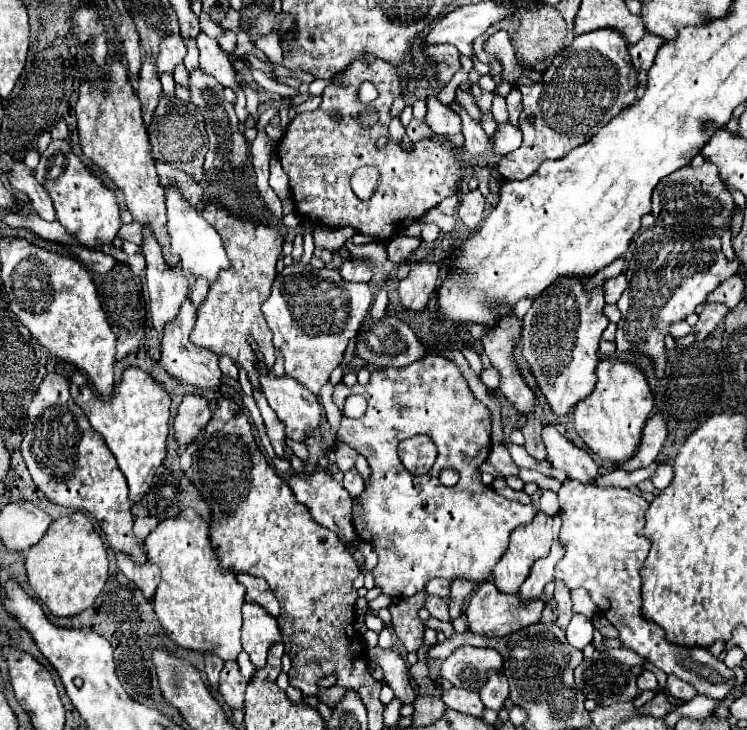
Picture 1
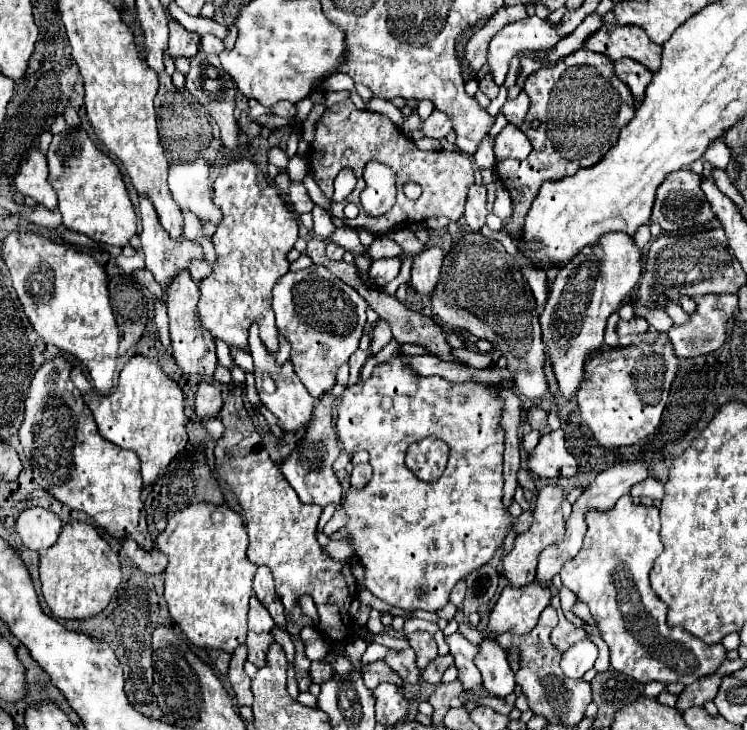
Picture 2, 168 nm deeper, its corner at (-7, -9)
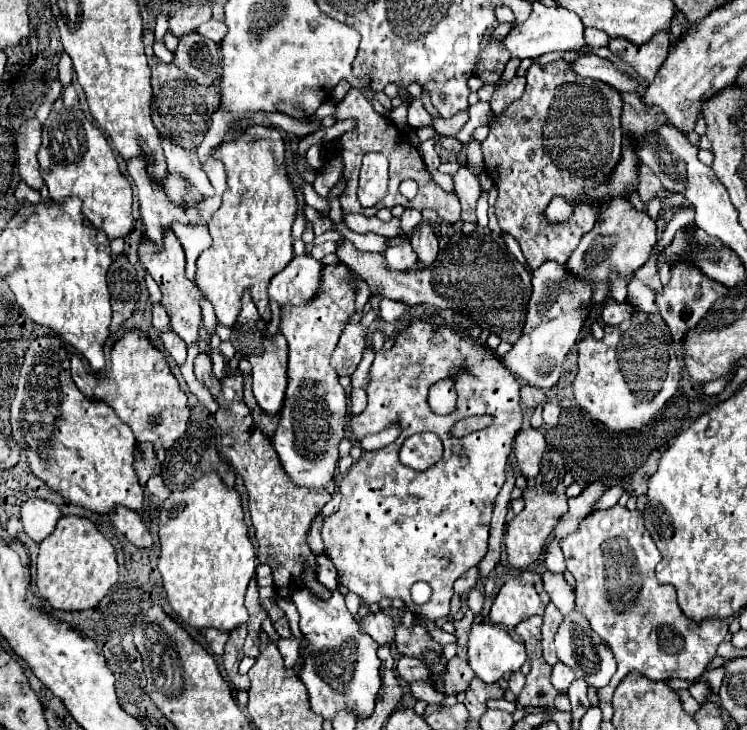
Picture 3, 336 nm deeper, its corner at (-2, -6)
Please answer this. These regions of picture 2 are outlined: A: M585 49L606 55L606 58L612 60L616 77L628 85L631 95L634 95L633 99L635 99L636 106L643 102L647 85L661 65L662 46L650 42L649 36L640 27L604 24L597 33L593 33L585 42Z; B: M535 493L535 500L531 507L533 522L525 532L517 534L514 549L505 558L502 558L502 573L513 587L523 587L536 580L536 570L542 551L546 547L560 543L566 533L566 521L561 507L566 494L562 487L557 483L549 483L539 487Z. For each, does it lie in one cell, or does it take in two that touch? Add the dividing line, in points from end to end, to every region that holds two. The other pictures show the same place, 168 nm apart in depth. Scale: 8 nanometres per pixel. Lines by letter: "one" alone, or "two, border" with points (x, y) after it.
A: two, border (613, 61), (622, 57), (632, 58), (653, 73)
B: one

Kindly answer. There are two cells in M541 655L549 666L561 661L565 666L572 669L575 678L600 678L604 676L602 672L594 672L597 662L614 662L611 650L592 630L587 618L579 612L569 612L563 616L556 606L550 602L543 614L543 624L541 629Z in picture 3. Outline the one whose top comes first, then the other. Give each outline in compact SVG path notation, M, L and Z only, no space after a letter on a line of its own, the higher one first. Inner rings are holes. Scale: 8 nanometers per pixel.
M550 602L543 614L543 624L541 629L541 655L549 666L559 661L555 649L555 635L558 627L561 624L563 615L558 611L558 608Z
M569 612L567 616L563 616L560 626L555 635L555 649L559 661L565 666L572 669L575 678L600 678L604 676L602 672L596 674L594 672L597 662L614 662L611 650L605 647L605 644L592 630L587 618L579 612Z

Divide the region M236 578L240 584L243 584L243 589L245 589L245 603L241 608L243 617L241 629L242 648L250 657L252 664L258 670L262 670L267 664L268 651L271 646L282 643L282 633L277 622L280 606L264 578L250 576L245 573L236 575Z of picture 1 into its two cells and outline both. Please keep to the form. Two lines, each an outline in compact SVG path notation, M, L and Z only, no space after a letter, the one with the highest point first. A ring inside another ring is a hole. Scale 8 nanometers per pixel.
M245 573L236 575L236 578L240 584L243 584L243 589L245 589L245 602L258 604L270 616L277 618L280 606L264 578L250 576Z
M245 602L241 613L243 626L241 643L252 664L262 670L267 664L268 651L274 644L282 643L282 633L277 618L270 616L258 604Z

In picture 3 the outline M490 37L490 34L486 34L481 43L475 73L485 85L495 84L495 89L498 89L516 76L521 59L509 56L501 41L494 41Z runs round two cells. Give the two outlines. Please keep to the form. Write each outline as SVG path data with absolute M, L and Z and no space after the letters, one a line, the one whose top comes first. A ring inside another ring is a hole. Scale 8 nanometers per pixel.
M490 34L481 43L481 54L477 60L475 73L484 84L497 84L500 75L509 61L509 53L501 41L494 41Z
M511 56L511 58L509 58L509 61L504 68L504 72L502 72L502 74L500 75L500 78L499 78L499 81L497 82L497 84L495 84L495 89L498 89L498 87L500 87L500 85L507 83L509 80L512 80L512 78L514 78L516 76L515 75L516 70L518 69L518 67L520 67L519 66L520 62L521 62L520 58L516 58L513 56Z

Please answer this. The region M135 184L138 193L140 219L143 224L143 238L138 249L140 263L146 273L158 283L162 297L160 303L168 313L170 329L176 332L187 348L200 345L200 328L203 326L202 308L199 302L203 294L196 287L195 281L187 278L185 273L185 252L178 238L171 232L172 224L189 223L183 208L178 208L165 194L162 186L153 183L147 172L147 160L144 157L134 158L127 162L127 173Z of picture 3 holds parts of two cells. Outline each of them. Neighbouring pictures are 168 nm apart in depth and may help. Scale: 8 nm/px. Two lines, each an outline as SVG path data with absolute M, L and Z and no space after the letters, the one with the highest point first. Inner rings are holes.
M144 157L134 158L127 162L127 173L135 184L138 193L140 219L143 224L143 237L153 247L163 246L166 231L172 224L189 223L183 208L178 208L165 194L162 186L153 183L147 172L147 160Z
M169 229L165 233L163 246L158 248L153 247L153 244L143 237L138 255L146 273L148 272L158 283L160 292L162 292L160 303L168 313L171 331L176 332L184 340L187 348L200 345L200 328L203 326L203 316L199 302L202 300L203 294L196 287L195 281L191 281L186 276L185 252L178 238Z

